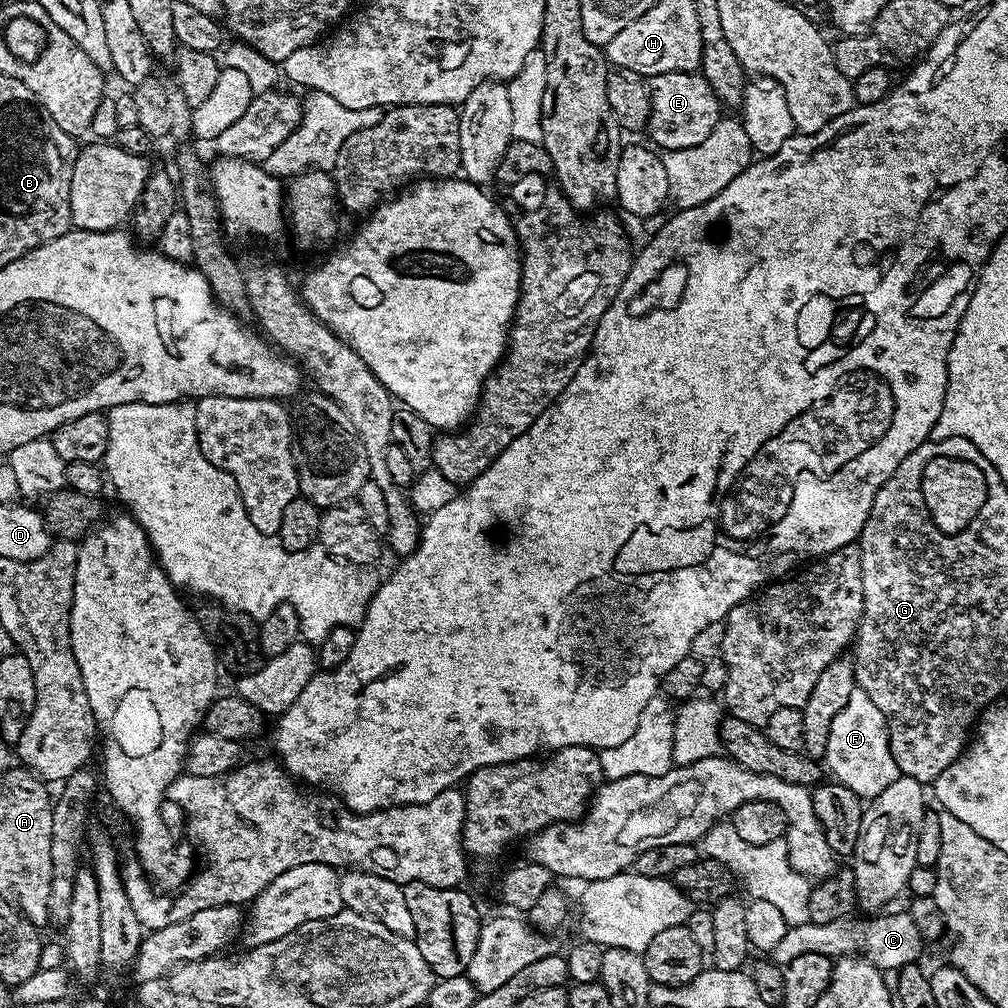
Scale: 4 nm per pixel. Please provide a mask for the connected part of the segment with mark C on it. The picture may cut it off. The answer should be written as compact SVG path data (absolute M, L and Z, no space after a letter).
M902 910L892 912L889 916L880 915L884 914L873 915L876 917L868 922L856 920L857 918L845 918L825 924L809 922L789 927L782 942L771 950L771 963L783 966L794 962L794 958L799 958L802 954L826 954L833 958L866 954L867 960L881 970L889 970L888 968L899 970L905 968L907 964L917 963L921 959L920 951L926 947L926 941L920 936L910 912Z

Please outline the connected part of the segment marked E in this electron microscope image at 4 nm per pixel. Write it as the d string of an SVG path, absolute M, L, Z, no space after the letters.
M699 71L667 72L651 77L650 95L652 109L646 136L653 140L651 143L657 149L664 152L682 150L698 146L698 142L706 142L706 138L710 138L710 130L714 130L714 126L718 126L722 119L720 99L714 94L710 82Z

